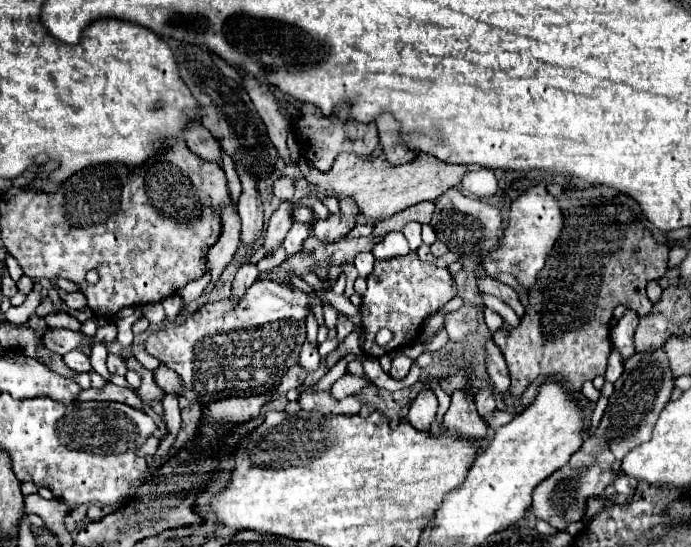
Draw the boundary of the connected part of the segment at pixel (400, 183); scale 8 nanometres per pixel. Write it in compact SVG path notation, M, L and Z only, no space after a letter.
M422 151L416 153L414 161L406 163L406 165L396 165L396 167L386 161L384 153L378 157L342 153L336 157L334 167L328 173L318 171L306 159L302 159L298 163L298 167L304 173L304 177L308 179L308 195L314 195L316 189L320 189L324 195L326 195L326 189L334 189L338 199L352 197L356 201L360 213L364 213L368 219L386 219L386 217L392 217L394 213L400 213L402 209L416 205L416 203L436 201L438 195L442 195L450 187L456 187L462 181L464 173L474 169L468 165L444 163L444 161L436 159L434 155L428 155Z

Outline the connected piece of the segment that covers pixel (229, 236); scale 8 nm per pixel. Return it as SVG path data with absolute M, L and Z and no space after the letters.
M226 207L222 209L222 233L218 237L218 241L210 247L206 259L208 259L208 267L212 271L212 283L206 287L204 295L208 295L214 287L214 281L218 281L222 269L232 261L236 249L238 249L238 241L240 241L240 221L238 221L238 211L234 207Z

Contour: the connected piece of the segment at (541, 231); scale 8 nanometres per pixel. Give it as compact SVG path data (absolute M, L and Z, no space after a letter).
M534 185L526 189L518 199L512 201L508 227L500 237L498 249L490 251L482 261L486 275L494 277L496 273L506 271L506 273L512 273L526 289L530 289L536 283L538 271L544 267L544 259L548 251L554 247L556 237L560 237L562 223L564 219L562 219L558 201L546 191L544 185Z

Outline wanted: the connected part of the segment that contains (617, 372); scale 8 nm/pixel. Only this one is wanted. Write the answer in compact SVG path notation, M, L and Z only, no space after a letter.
M612 347L612 353L610 353L610 357L608 357L608 371L606 371L606 379L608 381L616 381L616 377L620 377L622 375L622 369L624 369L624 365L622 365L622 355L620 355L620 351L616 349L616 347Z

